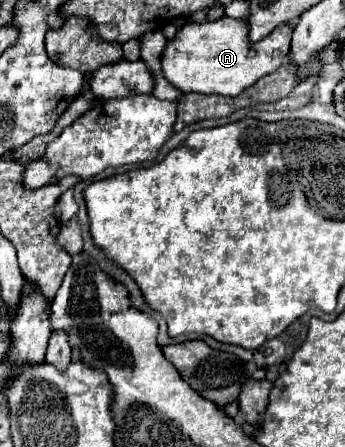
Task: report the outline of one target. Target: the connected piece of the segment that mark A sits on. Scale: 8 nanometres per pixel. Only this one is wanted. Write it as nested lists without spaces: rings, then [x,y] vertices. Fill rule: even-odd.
[[[222,16],[214,22],[190,22],[182,26],[172,40],[162,50],[162,74],[180,92],[200,92],[200,94],[220,94],[238,96],[252,80],[260,80],[268,72],[274,72],[284,62],[290,52],[292,26],[276,28],[260,44],[244,44],[244,20],[234,20]]]

